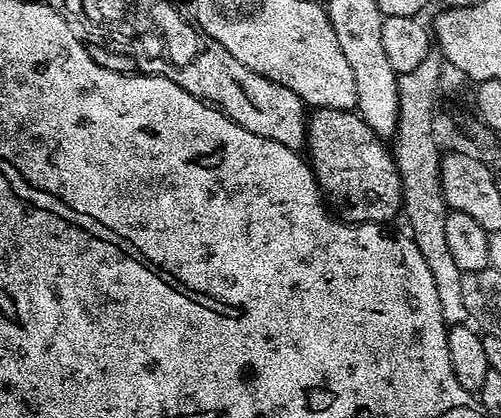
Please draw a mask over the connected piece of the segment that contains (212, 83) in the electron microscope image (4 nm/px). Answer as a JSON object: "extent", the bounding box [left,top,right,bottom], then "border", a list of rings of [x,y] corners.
{"extent":[160,35,308,153],"border":[[[205,35],[200,38],[198,52],[186,63],[176,63],[166,51],[162,51],[160,56],[176,68],[173,80],[179,87],[206,100],[213,107],[219,107],[235,123],[242,125],[242,129],[258,133],[258,137],[278,141],[278,145],[286,145],[291,151],[300,153],[305,150],[308,115],[304,100],[294,93],[294,89],[286,89],[286,85],[278,85],[278,81],[270,81],[262,77],[262,73],[255,73]]]}

